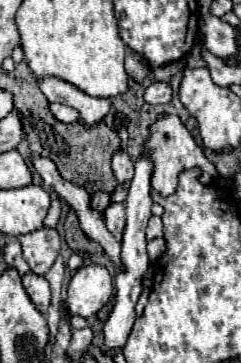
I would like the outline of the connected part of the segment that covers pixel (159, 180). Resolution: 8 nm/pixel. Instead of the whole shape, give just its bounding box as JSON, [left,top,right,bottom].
[148,115,218,197]

